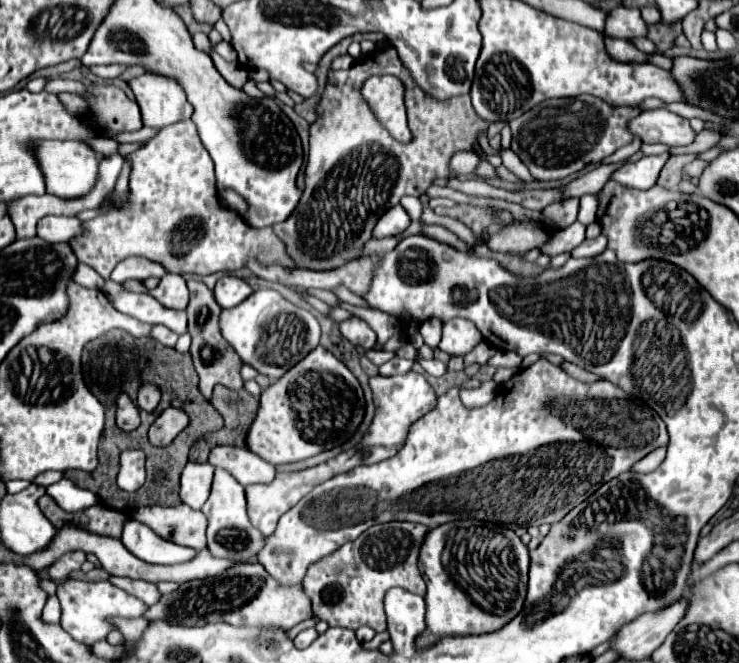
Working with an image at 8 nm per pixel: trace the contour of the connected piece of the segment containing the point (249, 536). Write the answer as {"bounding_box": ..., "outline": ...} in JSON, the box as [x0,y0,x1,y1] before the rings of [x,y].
{"bounding_box":[203,469,265,563],"outline":[[[215,469],[215,479],[213,479],[213,489],[209,499],[205,501],[203,509],[205,517],[209,519],[207,527],[207,549],[211,551],[213,557],[227,559],[231,563],[241,563],[241,561],[251,561],[257,557],[257,553],[265,545],[265,537],[261,535],[259,529],[255,529],[249,521],[247,515],[247,501],[245,501],[245,489],[239,485],[239,481],[233,479],[231,473],[223,469]]]}

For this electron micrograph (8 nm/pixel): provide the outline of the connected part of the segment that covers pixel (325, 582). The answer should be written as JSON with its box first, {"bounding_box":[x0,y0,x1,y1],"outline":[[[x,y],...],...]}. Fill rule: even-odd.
{"bounding_box":[301,521,427,631],"outline":[[[409,521],[373,525],[355,541],[345,543],[331,555],[313,563],[301,585],[311,599],[313,615],[329,627],[347,627],[355,631],[361,625],[367,625],[375,631],[385,631],[383,595],[387,589],[405,587],[407,591],[425,595],[425,581],[417,569],[417,559],[427,533],[427,525]]]}

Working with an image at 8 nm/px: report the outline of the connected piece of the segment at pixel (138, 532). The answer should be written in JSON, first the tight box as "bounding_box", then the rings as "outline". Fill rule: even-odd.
{"bounding_box":[121,519,197,565],"outline":[[[129,519],[129,523],[125,523],[121,541],[135,557],[153,565],[179,565],[191,561],[197,555],[195,549],[159,539],[159,535],[155,535],[151,529],[135,519]]]}

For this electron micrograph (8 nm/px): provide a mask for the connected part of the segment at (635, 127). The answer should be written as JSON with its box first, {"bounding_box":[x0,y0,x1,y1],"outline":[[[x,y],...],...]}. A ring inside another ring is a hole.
{"bounding_box":[627,109,695,147],"outline":[[[667,109],[641,111],[627,123],[627,127],[643,143],[665,143],[673,147],[689,145],[695,139],[695,131],[689,127],[689,121]]]}

